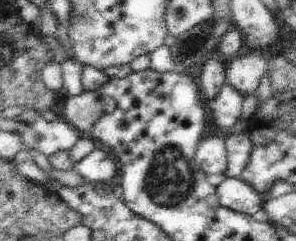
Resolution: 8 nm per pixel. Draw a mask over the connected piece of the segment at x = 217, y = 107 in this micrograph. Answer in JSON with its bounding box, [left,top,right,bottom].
[206,84,246,130]

